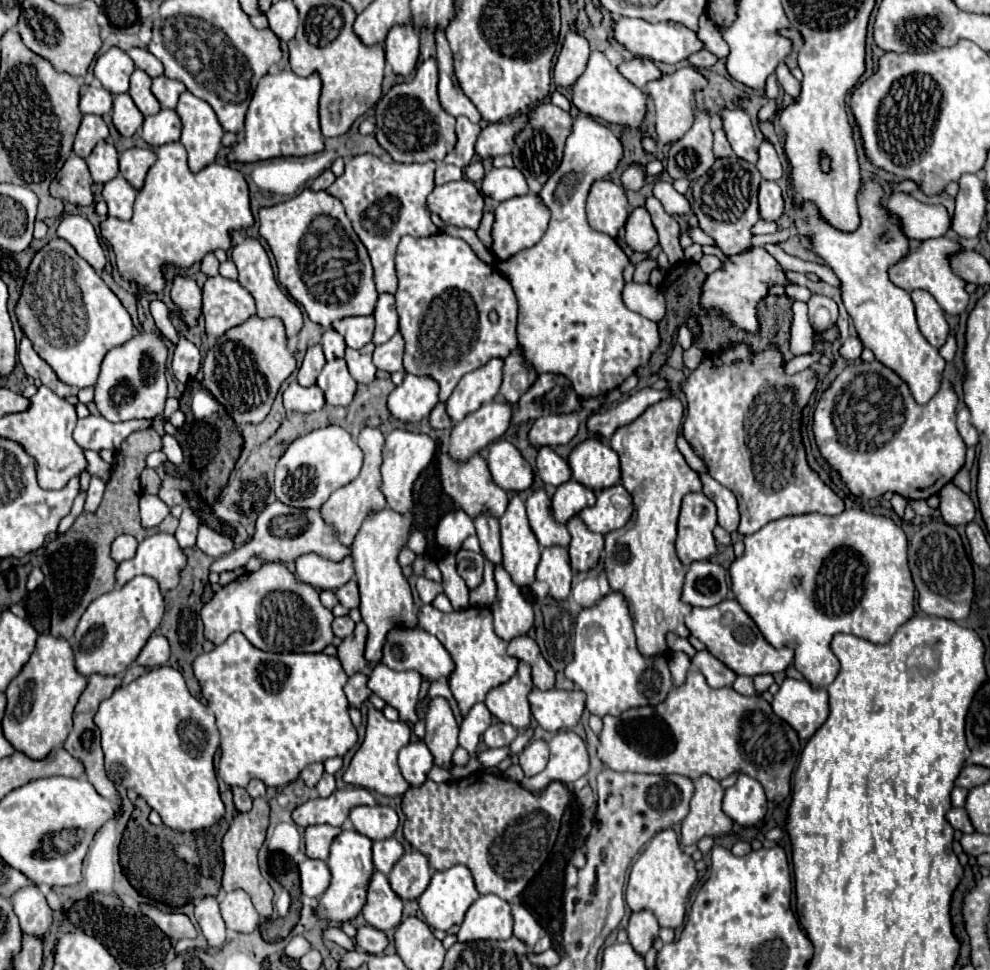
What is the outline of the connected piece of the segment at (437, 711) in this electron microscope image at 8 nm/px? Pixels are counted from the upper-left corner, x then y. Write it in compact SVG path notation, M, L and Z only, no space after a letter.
M432 698L426 706L426 746L438 766L452 766L452 752L458 746L458 722L446 698Z

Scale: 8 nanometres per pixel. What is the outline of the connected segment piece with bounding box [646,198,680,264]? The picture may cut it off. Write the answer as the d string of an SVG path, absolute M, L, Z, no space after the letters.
M648 198L646 200L646 210L652 216L652 224L660 236L660 246L668 254L670 264L676 264L680 260L680 224L674 216L670 216L660 200Z

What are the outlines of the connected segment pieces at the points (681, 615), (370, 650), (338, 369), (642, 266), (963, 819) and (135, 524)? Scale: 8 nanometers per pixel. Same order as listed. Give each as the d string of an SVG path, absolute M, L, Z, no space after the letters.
M666 398L646 408L646 412L634 422L620 426L610 440L612 450L620 456L620 480L632 494L634 512L624 528L606 534L604 564L612 590L622 592L628 600L638 650L644 656L652 656L652 652L668 652L668 630L684 638L690 636L684 618L690 614L692 606L680 600L686 566L678 560L674 542L682 498L688 492L700 492L702 482L676 448L682 416L682 402L678 398Z
M392 508L370 512L352 542L352 560L360 588L360 612L362 620L368 626L368 642L364 654L368 662L380 662L380 646L384 646L384 634L388 632L388 626L392 626L392 618L404 618L404 622L412 622L412 626L416 626L412 592L398 564L398 556L406 546L412 520L412 510L408 510L406 514L400 514Z
M344 360L326 362L322 372L326 374L326 388L324 388L326 404L348 406L356 392L356 380L350 376L346 362Z
M642 260L640 264L636 264L636 270L634 270L634 282L640 282L640 284L646 284L648 282L648 276L652 272L652 268L656 268L656 262L654 260Z
M952 808L946 814L946 818L948 818L948 822L952 824L954 830L960 830L964 834L972 834L974 832L974 826L972 826L972 822L970 822L970 818L968 818L968 814L966 814L964 808Z
M154 428L132 432L116 452L116 466L108 480L104 500L96 512L82 512L72 528L64 534L56 534L44 546L44 588L50 596L52 606L52 634L72 638L82 614L88 604L96 600L100 594L106 594L116 586L116 568L118 564L110 558L110 546L116 536L132 534L132 536L148 536L156 532L174 534L178 528L178 518L168 514L160 526L142 528L138 514L138 498L140 498L140 474L146 468L146 456L154 450L162 450L162 438Z

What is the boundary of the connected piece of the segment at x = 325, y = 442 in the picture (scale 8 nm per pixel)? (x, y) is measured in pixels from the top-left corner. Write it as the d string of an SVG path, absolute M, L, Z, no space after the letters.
M326 426L294 440L276 464L274 494L294 508L320 508L338 486L352 482L362 468L362 450L340 426Z

